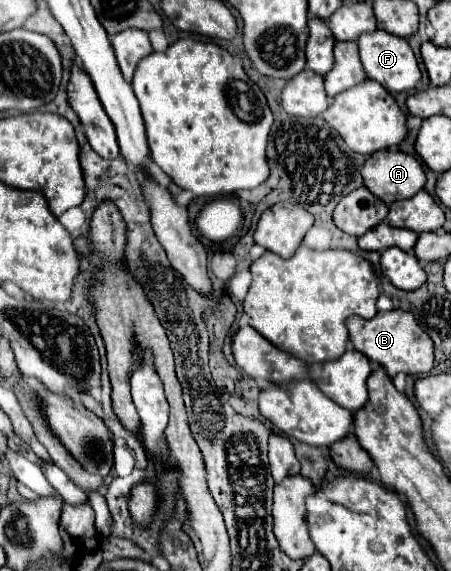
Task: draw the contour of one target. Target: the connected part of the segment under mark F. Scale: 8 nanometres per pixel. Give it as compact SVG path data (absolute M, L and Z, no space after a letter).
M374 30L370 34L362 34L358 38L358 46L360 46L360 60L364 64L366 76L370 80L376 80L380 84L384 84L384 88L388 88L388 92L398 94L398 92L410 92L416 88L416 84L422 78L418 60L408 44L406 38L388 34L384 30Z

